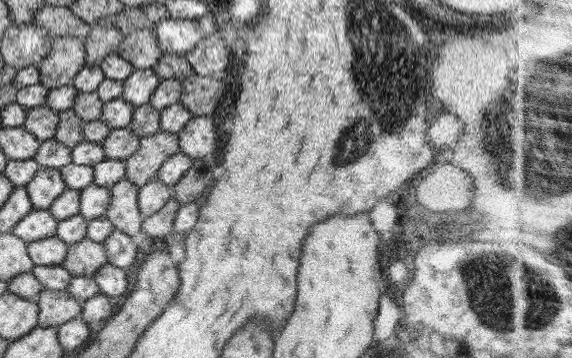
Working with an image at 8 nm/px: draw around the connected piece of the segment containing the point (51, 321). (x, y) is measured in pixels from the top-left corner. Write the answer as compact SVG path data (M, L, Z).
M44 289L37 300L39 327L58 327L79 317L81 306L67 290Z

